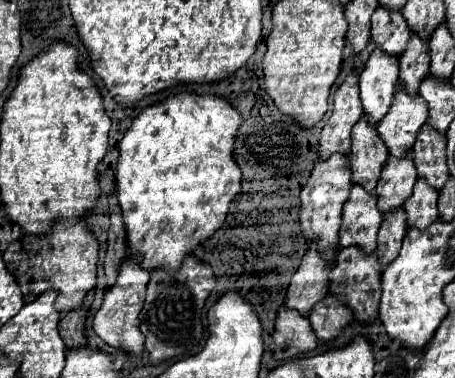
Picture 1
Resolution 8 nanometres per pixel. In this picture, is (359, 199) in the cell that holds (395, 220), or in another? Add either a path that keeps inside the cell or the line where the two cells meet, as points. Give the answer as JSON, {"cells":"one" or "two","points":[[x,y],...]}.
{"cells":"two","points":[[375,252],[375,250],[377,249],[378,231],[380,230],[383,221],[383,214]]}

